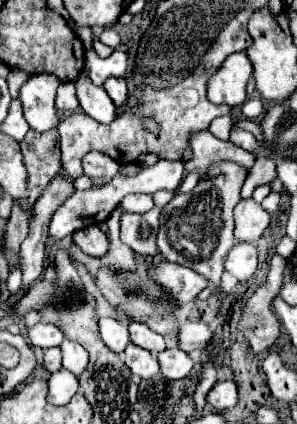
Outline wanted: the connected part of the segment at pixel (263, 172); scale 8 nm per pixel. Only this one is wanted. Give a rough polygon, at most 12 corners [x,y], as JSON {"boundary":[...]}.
{"boundary":[[259,156],[247,176],[241,198],[277,178],[275,162]]}

